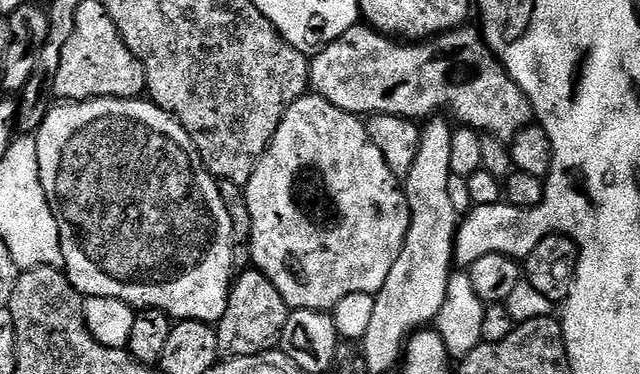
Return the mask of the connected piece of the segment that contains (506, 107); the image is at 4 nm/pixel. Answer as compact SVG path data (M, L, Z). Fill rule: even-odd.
M366 23L354 24L340 40L334 40L327 48L314 53L310 61L310 91L343 112L360 118L389 114L423 122L442 113L439 112L442 108L447 108L446 115L456 125L464 124L467 128L476 128L479 134L496 136L498 140L510 142L521 129L532 123L531 103L517 82L513 82L510 74L503 69L502 62L491 53L491 47L483 40L482 31L478 27L467 27L460 26L451 32L430 37L429 42L400 42L375 31Z

